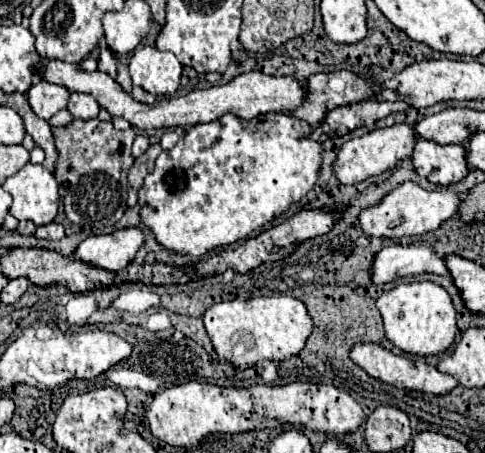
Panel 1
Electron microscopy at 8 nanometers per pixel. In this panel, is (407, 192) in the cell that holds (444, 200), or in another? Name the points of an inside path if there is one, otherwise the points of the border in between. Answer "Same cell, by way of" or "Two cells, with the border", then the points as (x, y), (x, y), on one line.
Same cell, by way of (434, 200)

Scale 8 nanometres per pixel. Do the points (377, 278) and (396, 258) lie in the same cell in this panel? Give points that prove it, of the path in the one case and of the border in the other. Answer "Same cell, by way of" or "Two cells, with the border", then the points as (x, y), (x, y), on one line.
Same cell, by way of (386, 267)

